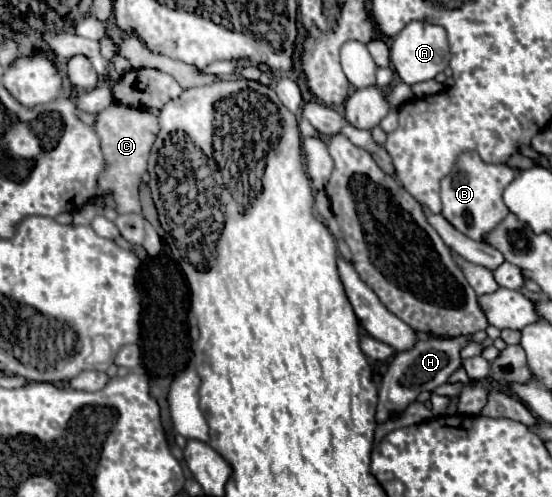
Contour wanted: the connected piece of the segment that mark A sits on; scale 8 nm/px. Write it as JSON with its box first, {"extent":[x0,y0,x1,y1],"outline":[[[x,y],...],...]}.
{"extent":[391,21,450,83],"outline":[[[411,21],[403,27],[399,35],[395,35],[391,43],[391,63],[397,71],[397,75],[407,83],[421,83],[427,79],[433,79],[437,73],[442,73],[448,67],[450,60],[450,48],[447,33],[441,25],[425,23],[425,21]]]}

